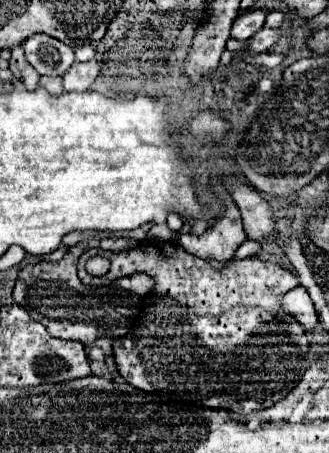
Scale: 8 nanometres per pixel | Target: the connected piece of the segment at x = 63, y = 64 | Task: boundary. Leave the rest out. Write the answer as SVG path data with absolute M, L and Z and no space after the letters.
M36 33L28 37L22 43L22 49L28 63L40 75L64 75L70 69L70 65L76 61L72 47L44 33Z

